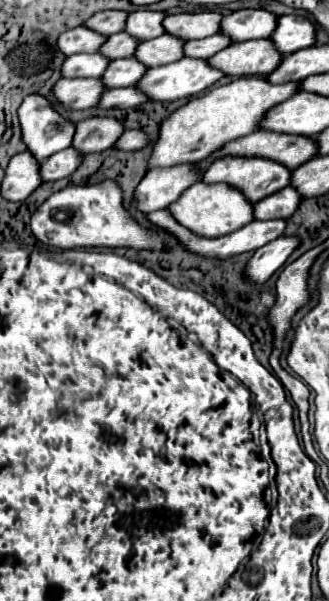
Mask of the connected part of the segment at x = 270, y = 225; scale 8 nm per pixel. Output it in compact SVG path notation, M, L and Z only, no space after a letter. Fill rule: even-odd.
M165 208L165 210L157 210L157 212L151 212L149 218L151 218L151 222L153 222L155 226L165 228L165 230L171 232L175 238L179 238L189 250L193 250L193 252L197 252L197 254L201 254L201 256L213 256L213 258L229 258L229 256L235 256L235 254L241 254L241 252L259 250L259 248L265 246L267 242L283 236L283 232L285 232L285 228L287 228L287 224L289 224L289 220L285 220L285 218L277 218L277 220L253 220L253 222L249 222L247 226L243 226L243 228L231 232L231 234L225 234L225 236L219 236L219 238L205 238L205 236L199 236L199 234L191 232L191 230L185 228L183 224L179 224L179 222L173 218L171 210L167 210L167 208Z

